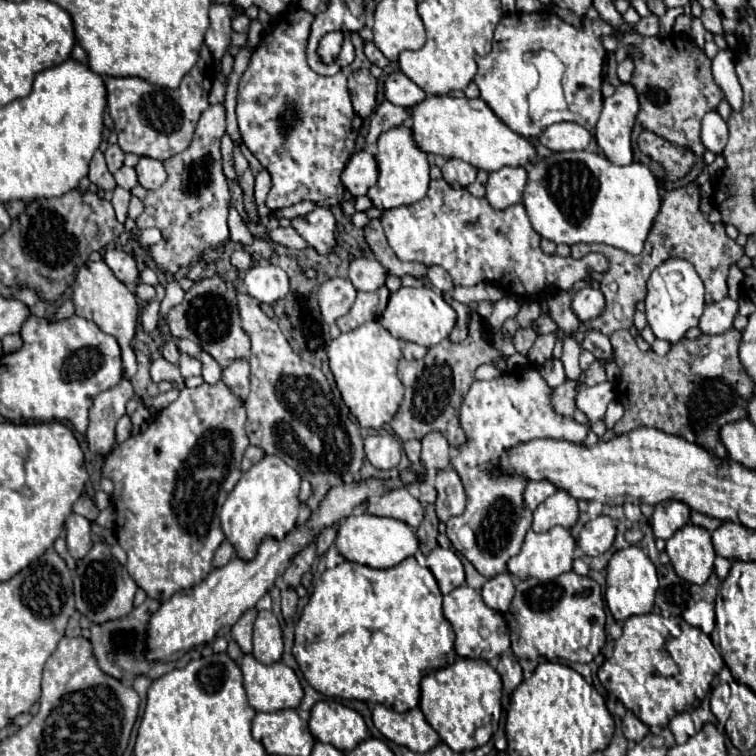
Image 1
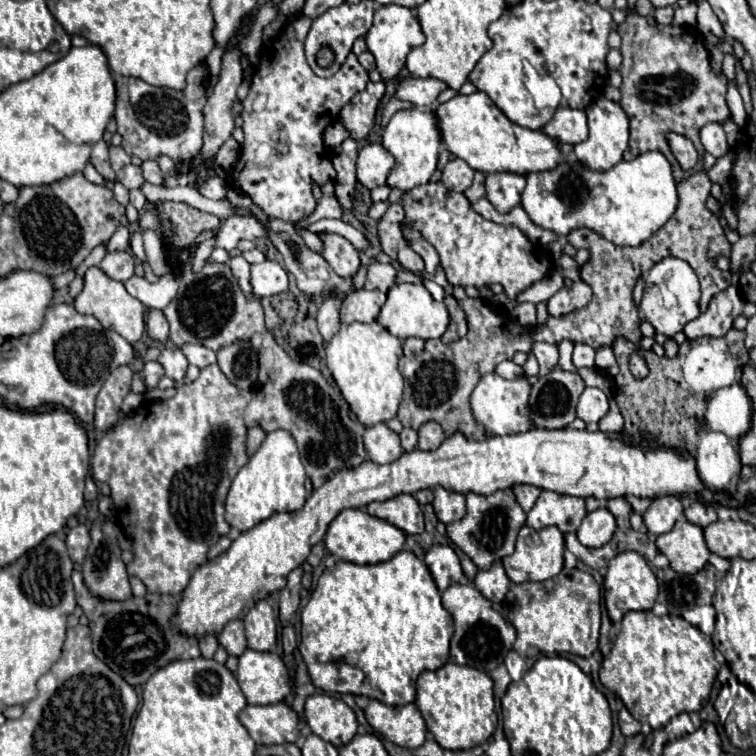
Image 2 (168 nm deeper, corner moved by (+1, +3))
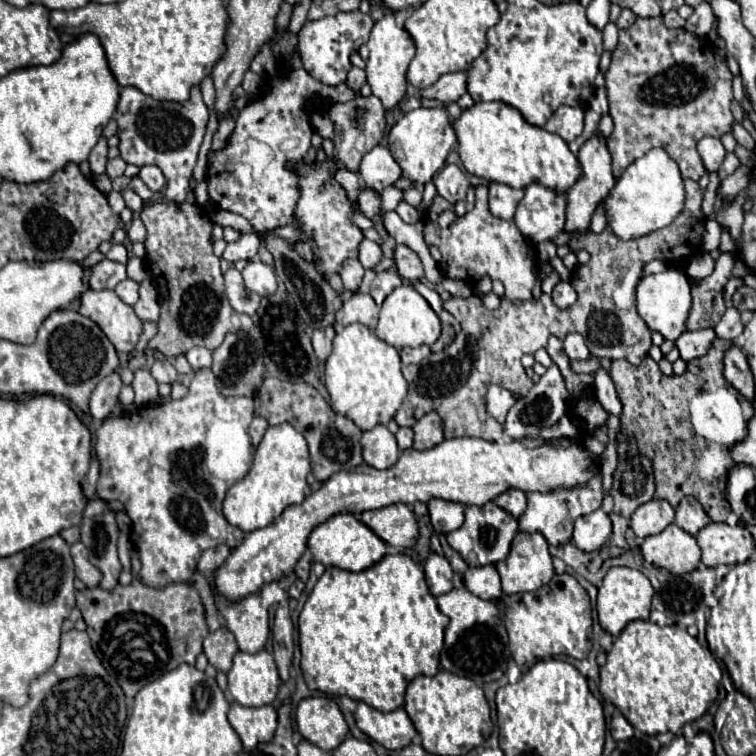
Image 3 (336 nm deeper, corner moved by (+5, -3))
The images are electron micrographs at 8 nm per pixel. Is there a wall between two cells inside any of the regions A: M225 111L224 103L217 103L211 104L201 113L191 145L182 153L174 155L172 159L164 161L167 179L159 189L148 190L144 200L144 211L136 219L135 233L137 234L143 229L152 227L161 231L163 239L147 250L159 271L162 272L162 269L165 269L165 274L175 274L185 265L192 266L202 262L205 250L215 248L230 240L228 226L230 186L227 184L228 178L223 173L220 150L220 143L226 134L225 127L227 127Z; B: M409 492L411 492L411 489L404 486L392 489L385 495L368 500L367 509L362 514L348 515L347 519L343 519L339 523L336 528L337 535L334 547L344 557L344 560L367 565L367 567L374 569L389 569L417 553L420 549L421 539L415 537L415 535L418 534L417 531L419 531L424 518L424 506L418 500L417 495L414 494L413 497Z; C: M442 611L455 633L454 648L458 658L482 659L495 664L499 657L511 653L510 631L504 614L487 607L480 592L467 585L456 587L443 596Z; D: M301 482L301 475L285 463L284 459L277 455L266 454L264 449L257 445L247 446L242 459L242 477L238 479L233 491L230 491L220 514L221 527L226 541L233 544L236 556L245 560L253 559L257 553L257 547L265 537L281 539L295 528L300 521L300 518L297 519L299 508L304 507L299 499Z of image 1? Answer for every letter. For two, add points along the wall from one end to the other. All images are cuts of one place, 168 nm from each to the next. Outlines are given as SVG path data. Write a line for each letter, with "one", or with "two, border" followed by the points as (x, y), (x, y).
A: one
B: two, border (365, 511), (377, 516), (397, 518), (416, 531)
C: one
D: two, border (265, 453), (259, 460), (242, 472)

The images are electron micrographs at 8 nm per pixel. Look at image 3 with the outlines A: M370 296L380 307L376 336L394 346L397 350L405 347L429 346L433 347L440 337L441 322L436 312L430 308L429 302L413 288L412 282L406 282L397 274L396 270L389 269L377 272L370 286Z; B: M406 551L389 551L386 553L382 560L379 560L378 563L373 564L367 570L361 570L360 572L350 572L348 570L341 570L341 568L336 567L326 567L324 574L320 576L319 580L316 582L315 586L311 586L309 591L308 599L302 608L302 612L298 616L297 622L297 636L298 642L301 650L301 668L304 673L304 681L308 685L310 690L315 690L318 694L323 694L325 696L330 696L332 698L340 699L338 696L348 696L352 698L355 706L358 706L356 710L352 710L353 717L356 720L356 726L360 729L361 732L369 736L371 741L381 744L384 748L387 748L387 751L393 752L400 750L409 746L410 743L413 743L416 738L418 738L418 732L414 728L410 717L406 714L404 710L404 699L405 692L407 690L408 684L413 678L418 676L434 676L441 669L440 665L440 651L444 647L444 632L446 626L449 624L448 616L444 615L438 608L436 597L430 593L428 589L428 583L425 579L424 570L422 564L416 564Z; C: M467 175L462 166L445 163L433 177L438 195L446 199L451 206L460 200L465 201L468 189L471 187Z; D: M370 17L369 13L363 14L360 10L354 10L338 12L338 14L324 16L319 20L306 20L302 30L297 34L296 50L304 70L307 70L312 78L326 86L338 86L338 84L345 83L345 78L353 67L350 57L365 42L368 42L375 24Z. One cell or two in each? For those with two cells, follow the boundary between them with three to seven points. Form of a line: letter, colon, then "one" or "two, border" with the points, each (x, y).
A: two, border (404, 281), (383, 300), (380, 307)
B: two, border (355, 703), (361, 700), (381, 711), (391, 711), (402, 707)
C: one
D: one

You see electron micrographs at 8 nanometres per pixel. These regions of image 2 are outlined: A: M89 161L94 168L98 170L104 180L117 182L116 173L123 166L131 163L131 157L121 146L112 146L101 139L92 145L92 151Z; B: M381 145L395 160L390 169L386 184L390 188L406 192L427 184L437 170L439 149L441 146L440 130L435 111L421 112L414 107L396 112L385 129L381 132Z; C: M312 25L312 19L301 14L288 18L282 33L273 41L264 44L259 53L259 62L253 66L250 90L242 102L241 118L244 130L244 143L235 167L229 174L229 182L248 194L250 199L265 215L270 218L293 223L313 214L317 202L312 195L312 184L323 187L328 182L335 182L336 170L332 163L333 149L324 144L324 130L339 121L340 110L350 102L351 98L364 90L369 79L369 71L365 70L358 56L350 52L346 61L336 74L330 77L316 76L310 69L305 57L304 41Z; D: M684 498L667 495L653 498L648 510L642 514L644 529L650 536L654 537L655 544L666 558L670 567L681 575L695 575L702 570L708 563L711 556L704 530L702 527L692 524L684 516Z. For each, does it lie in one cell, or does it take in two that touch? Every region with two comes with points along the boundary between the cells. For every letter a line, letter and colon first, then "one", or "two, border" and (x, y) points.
A: two, border (109, 145), (108, 160), (111, 169), (115, 173)
B: one
C: one
D: two, border (683, 516), (668, 531), (660, 533), (654, 538)

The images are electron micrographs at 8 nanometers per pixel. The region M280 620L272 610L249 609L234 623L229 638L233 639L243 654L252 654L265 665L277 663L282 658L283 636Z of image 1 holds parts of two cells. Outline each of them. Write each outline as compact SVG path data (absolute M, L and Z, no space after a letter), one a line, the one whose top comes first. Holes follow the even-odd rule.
M256 608L249 609L231 628L229 638L239 645L243 654L252 654L253 624L257 613Z
M272 610L258 611L252 634L252 655L260 663L271 665L282 658L283 636L280 620Z

